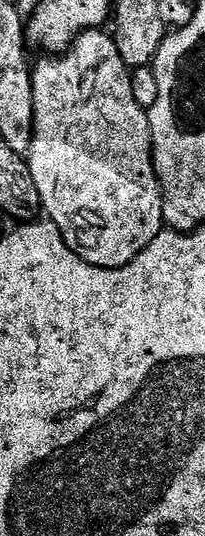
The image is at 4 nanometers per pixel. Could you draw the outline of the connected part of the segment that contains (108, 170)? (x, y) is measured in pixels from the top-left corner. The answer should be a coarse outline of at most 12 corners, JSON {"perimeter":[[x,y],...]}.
{"perimeter":[[109,32],[30,78],[41,212],[101,269],[164,229]]}

